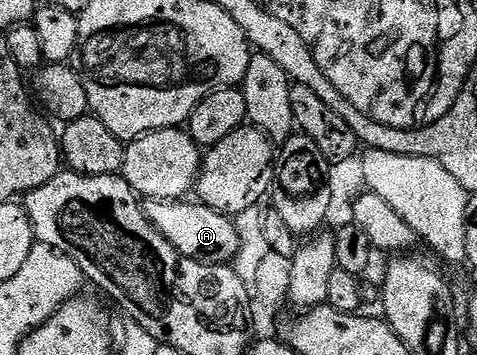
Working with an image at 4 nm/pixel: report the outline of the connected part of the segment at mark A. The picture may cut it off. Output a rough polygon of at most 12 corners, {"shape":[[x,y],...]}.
{"shape":[[197,200],[144,209],[176,252],[209,266],[238,257],[231,215]]}

